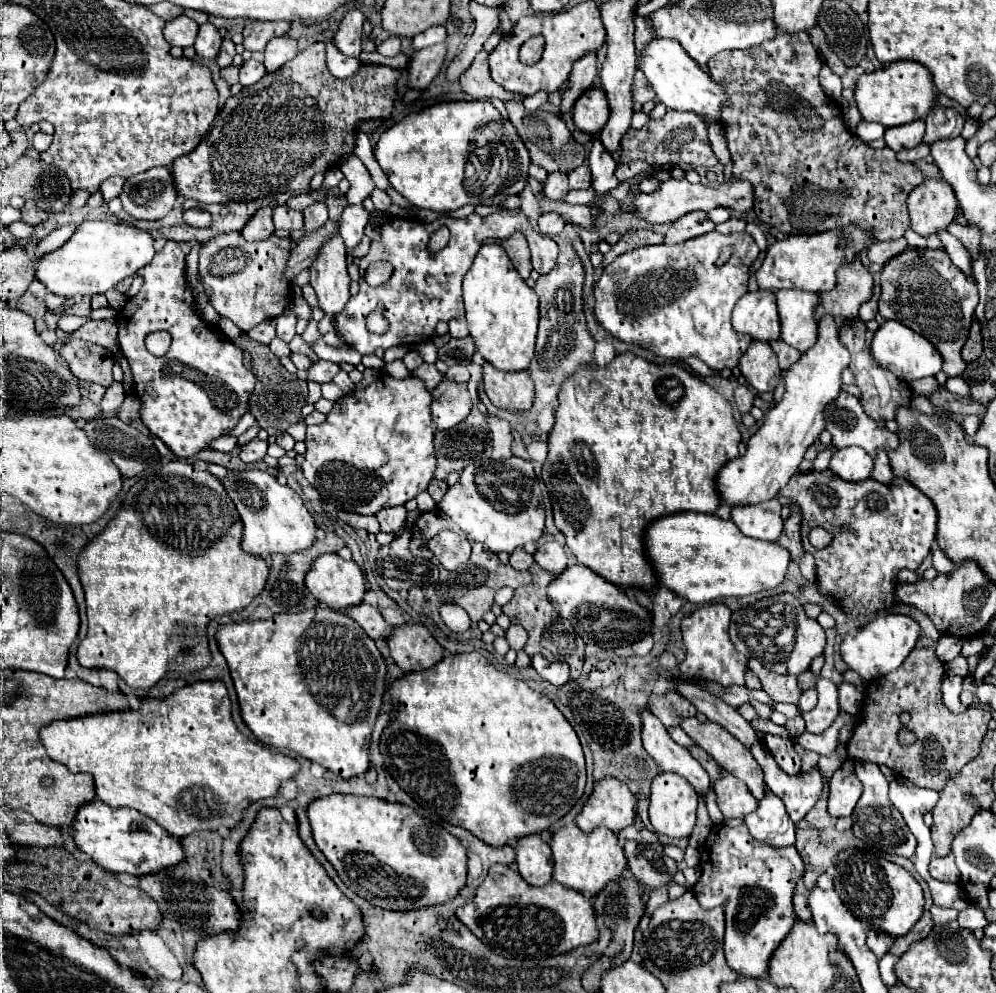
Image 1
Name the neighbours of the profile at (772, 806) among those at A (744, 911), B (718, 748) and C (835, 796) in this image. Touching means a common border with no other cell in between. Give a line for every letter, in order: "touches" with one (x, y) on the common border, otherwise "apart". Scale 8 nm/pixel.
A: touches (763, 841)
B: touches (764, 794)
C: apart

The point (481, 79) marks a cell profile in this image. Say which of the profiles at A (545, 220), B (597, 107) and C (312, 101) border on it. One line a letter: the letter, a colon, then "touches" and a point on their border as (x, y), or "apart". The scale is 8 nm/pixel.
A: apart
B: apart
C: apart

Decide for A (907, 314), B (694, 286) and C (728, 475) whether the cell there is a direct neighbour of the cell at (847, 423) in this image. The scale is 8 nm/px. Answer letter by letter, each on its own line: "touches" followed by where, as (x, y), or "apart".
A: apart
B: apart
C: touches (824, 408)

